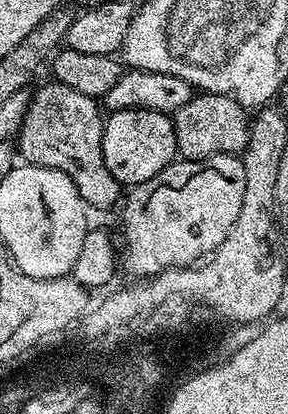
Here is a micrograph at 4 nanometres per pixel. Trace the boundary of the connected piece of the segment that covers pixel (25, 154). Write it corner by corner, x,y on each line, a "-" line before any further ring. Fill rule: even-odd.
53,79
47,81
47,85
40,86
38,93
36,89
31,96
23,125
16,136
16,149
21,160
28,165
64,171
91,210
110,209
114,204
115,208
124,189
104,163
102,140
106,123
103,106
93,97
64,87
64,83

